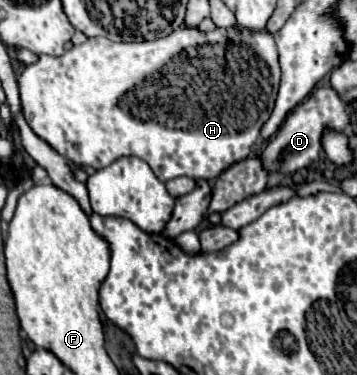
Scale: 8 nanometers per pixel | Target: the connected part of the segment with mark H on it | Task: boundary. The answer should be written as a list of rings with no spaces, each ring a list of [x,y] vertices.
[[[178,28],[172,34],[156,40],[142,40],[142,42],[112,42],[104,36],[88,38],[84,44],[70,48],[64,56],[40,56],[40,60],[32,66],[26,66],[24,72],[18,76],[18,88],[20,88],[20,102],[22,102],[22,114],[32,132],[48,142],[58,154],[62,154],[68,162],[78,166],[92,166],[94,170],[110,166],[114,160],[122,156],[136,156],[142,158],[156,178],[160,182],[168,182],[178,176],[188,176],[194,180],[212,180],[218,178],[226,168],[232,164],[246,160],[254,144],[260,138],[262,124],[270,118],[276,94],[278,94],[278,82],[280,82],[280,66],[278,66],[278,50],[274,44],[274,36],[270,32],[252,32],[248,28],[216,28],[212,32],[200,32],[198,28]]]

